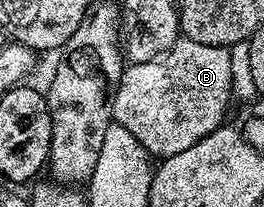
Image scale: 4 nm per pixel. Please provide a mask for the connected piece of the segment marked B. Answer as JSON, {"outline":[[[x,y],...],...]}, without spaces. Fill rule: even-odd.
{"outline":[[[179,38],[174,43],[173,56],[174,60],[159,58],[143,64],[130,64],[123,71],[122,81],[114,99],[113,123],[128,130],[129,134],[140,142],[140,146],[144,146],[144,150],[154,158],[180,154],[180,150],[188,150],[188,146],[196,146],[200,138],[222,127],[227,119],[226,107],[230,102],[232,103],[233,86],[229,48],[204,46],[200,42]]]}

